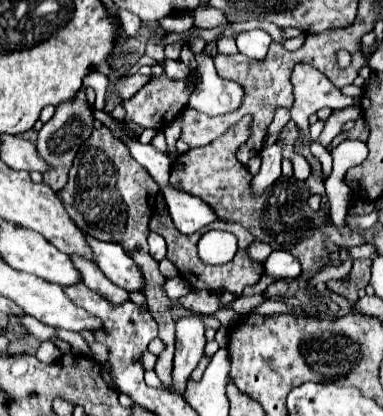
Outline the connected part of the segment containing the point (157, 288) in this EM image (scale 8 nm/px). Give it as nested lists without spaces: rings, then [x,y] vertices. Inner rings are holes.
[[[106,126],[100,130],[94,130],[90,140],[78,150],[78,156],[74,158],[74,164],[70,168],[70,180],[68,184],[58,192],[68,216],[74,220],[74,224],[86,232],[88,236],[102,240],[102,242],[116,242],[124,248],[124,252],[138,262],[146,276],[146,298],[150,306],[150,314],[158,322],[160,340],[166,344],[166,348],[160,352],[158,362],[154,366],[154,372],[158,378],[170,386],[172,384],[172,358],[174,358],[174,326],[178,318],[188,316],[188,310],[178,302],[166,296],[164,282],[166,278],[158,270],[158,262],[148,254],[148,222],[156,208],[156,196],[160,188],[152,180],[152,176],[146,172],[144,166],[140,166],[128,152],[126,144],[110,134]]]

